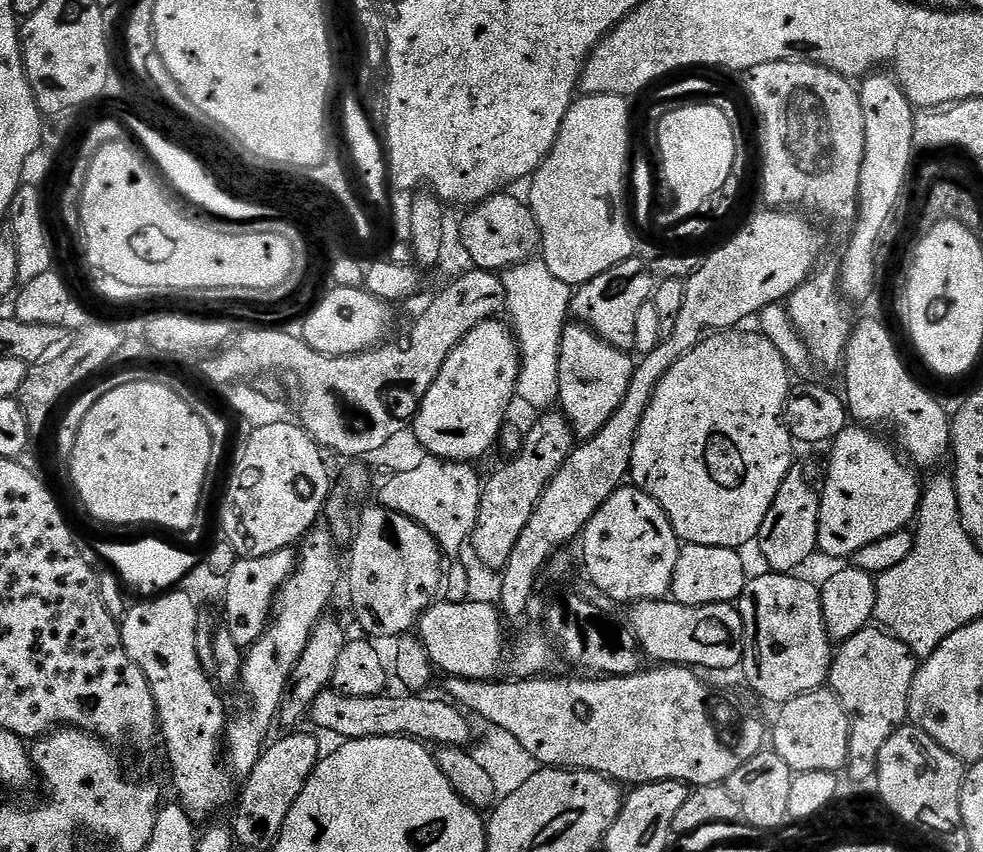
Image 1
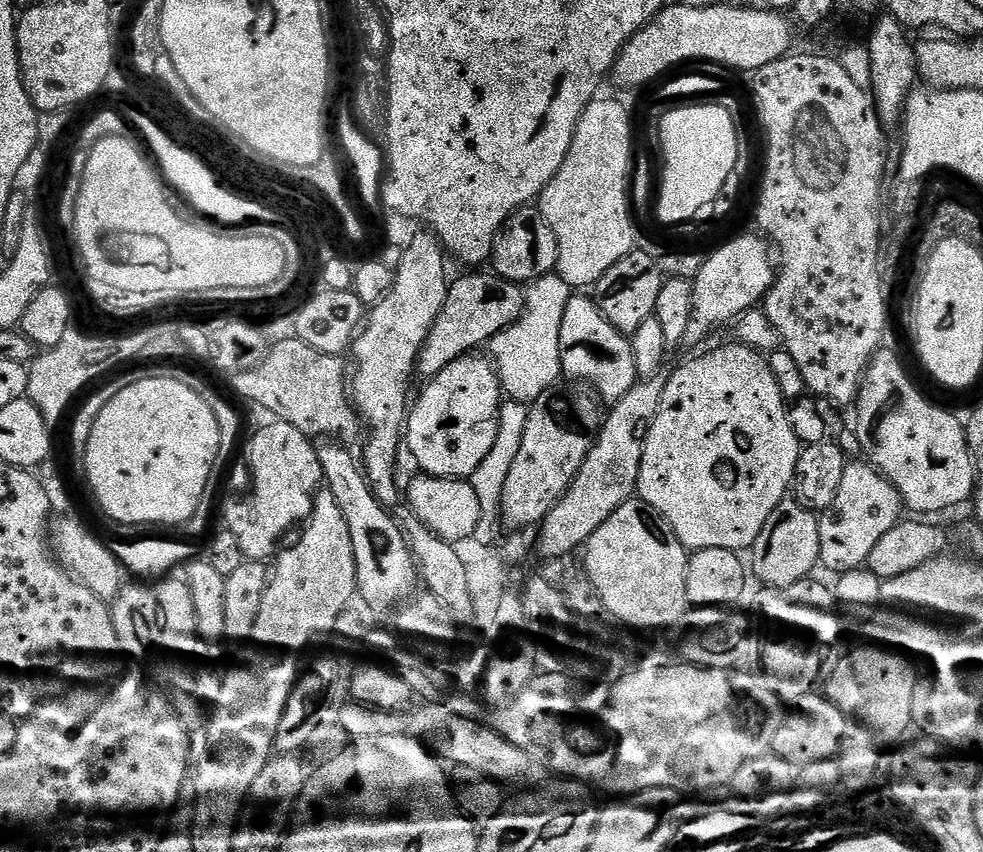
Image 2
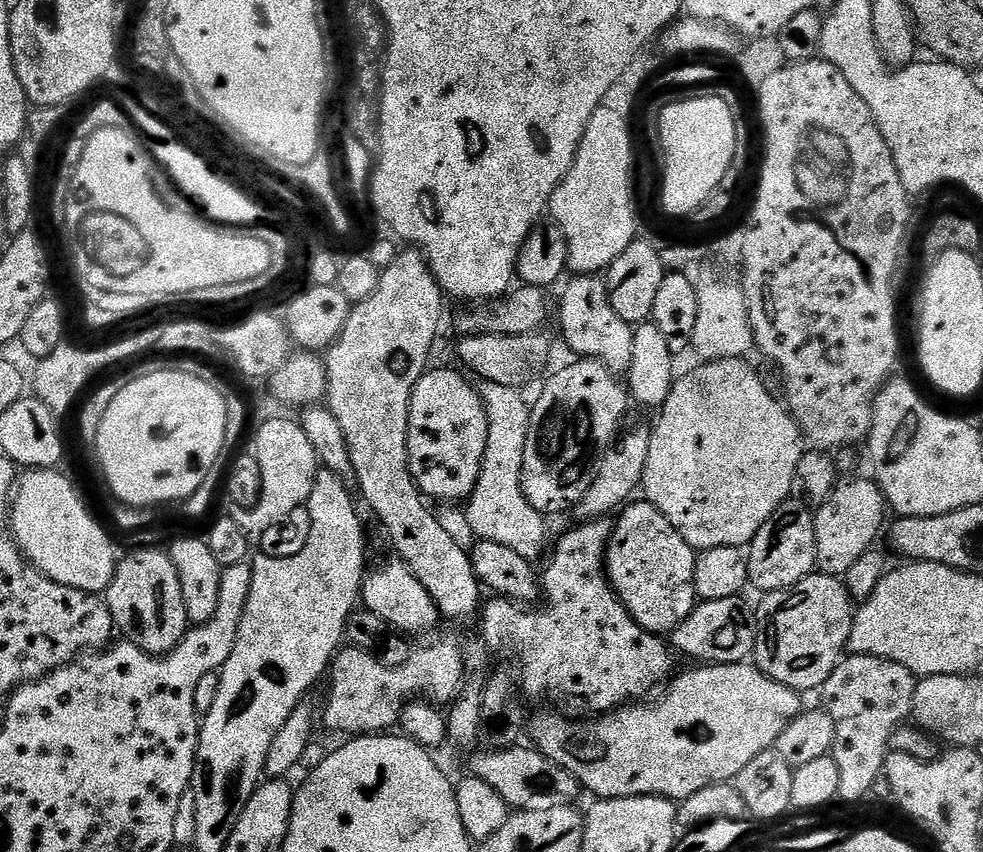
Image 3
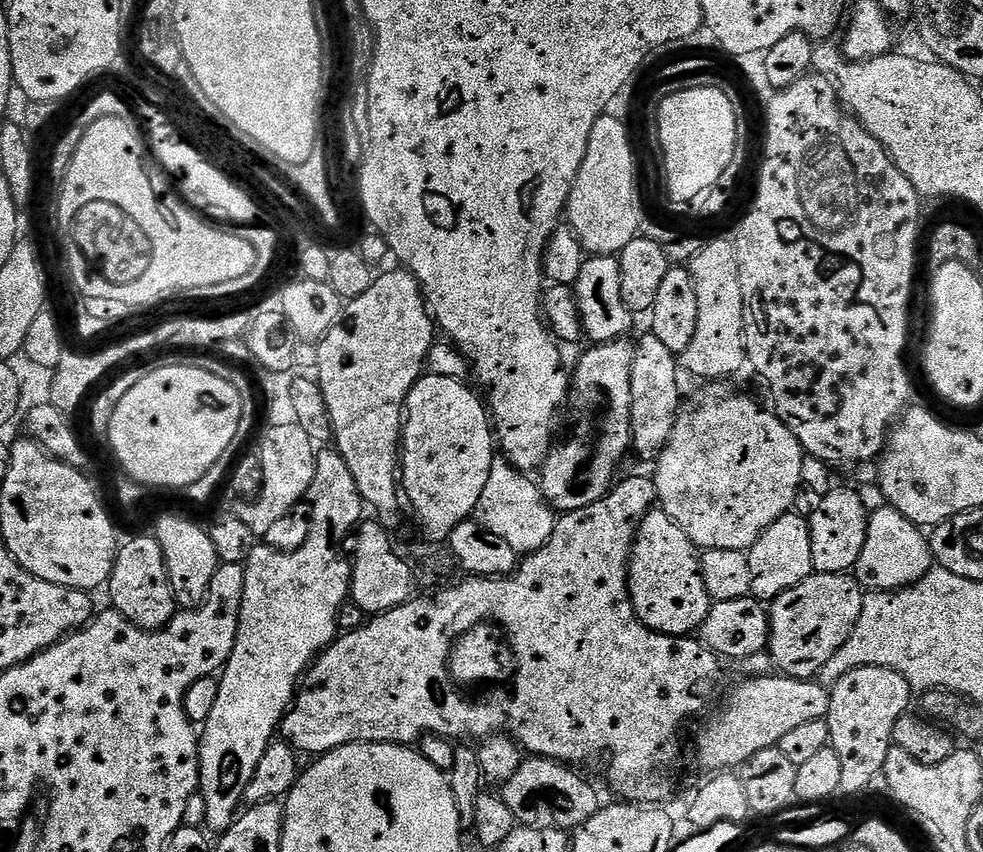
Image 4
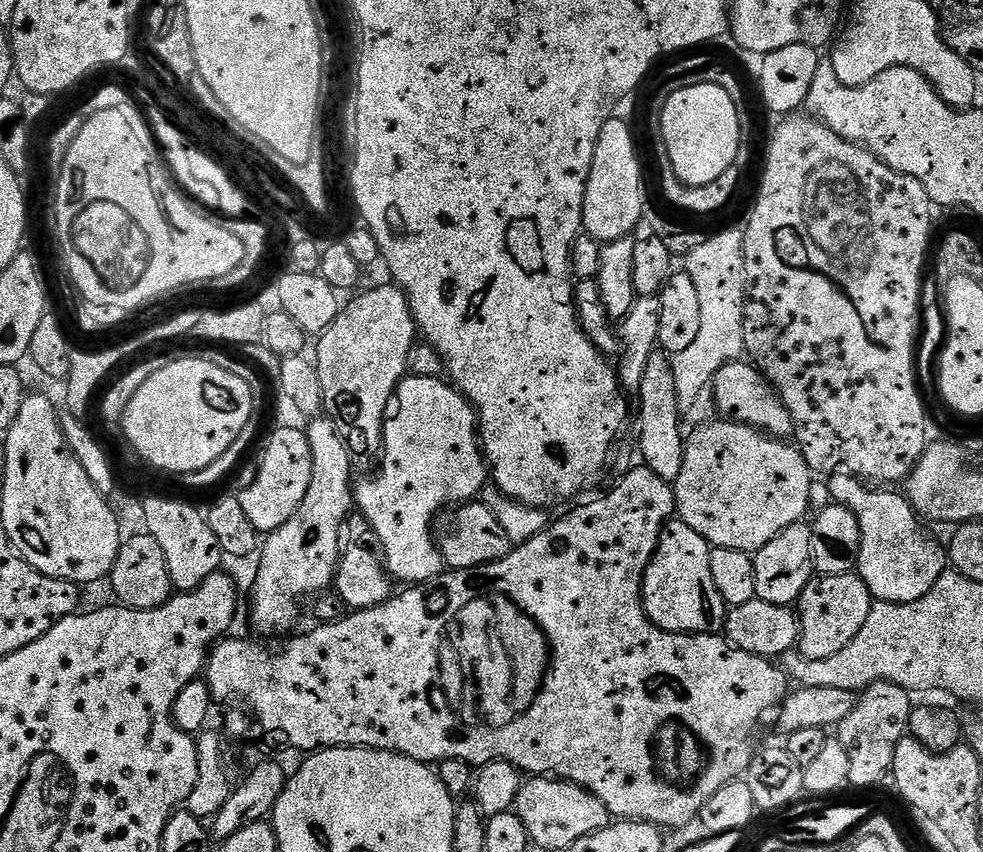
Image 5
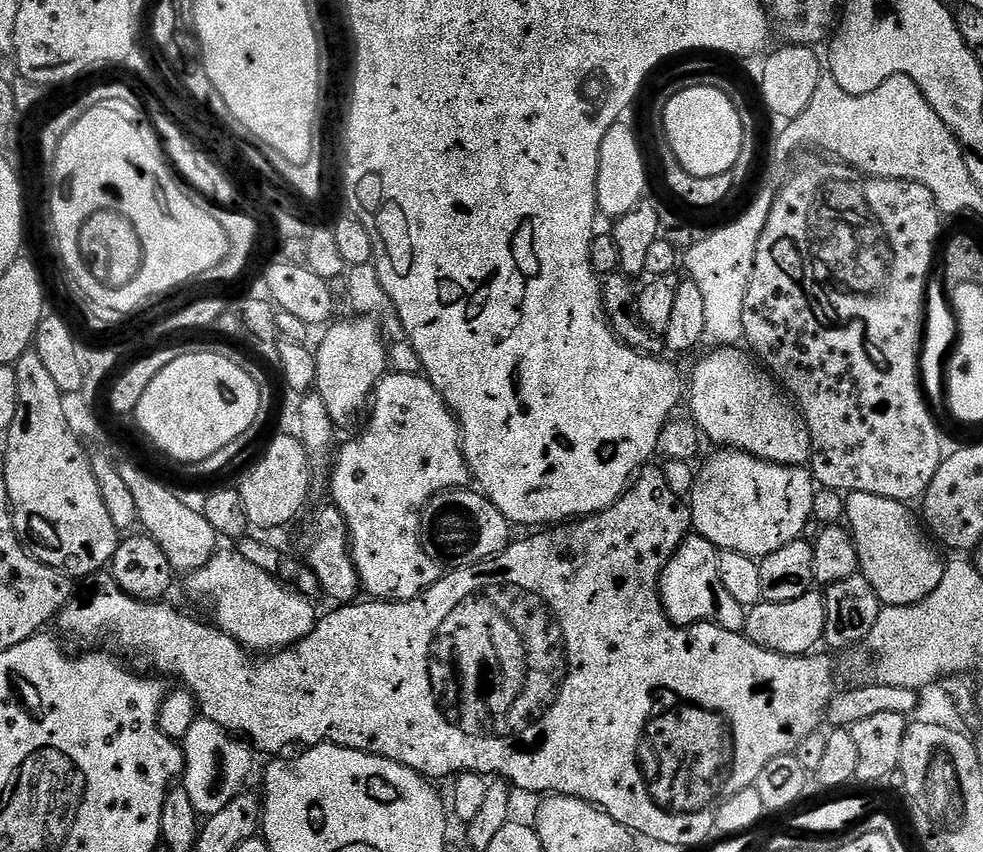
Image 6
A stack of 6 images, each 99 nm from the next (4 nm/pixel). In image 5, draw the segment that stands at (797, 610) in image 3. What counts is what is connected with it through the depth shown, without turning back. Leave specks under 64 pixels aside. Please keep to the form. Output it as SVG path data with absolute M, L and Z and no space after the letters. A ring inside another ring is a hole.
M855 571L837 576L817 575L798 601L798 650L806 658L830 658L847 646L870 615L872 595Z

